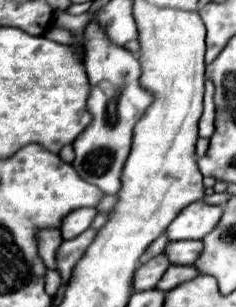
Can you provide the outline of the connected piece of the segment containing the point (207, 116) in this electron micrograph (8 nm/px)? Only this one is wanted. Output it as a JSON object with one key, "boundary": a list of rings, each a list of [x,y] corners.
{"boundary":[[[206,80],[206,92],[204,92],[204,110],[198,124],[198,136],[210,138],[214,132],[214,84],[212,80]]]}

